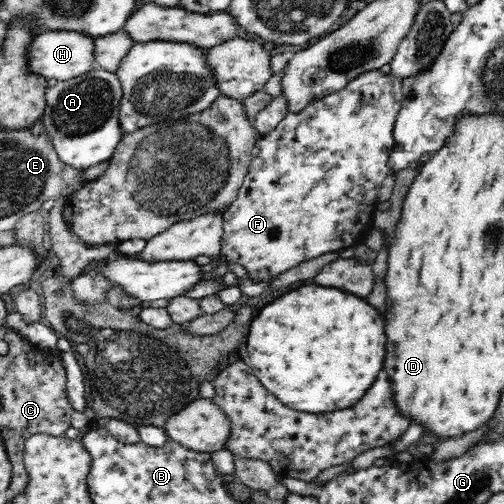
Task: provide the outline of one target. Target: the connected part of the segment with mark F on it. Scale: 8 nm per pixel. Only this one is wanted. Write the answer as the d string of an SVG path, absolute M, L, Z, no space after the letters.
M380 69L368 70L344 86L338 92L324 96L306 107L302 114L287 114L285 118L266 135L261 136L252 152L252 160L248 166L246 177L242 187L236 194L236 200L223 212L223 228L221 241L221 254L228 262L240 265L246 269L246 276L250 280L258 282L270 282L272 279L310 258L317 258L328 253L342 252L356 248L365 243L366 238L374 227L373 218L377 211L378 194L382 183L391 172L389 158L392 155L395 139L394 128L397 116L401 110L403 98L402 83L394 74L384 74Z

